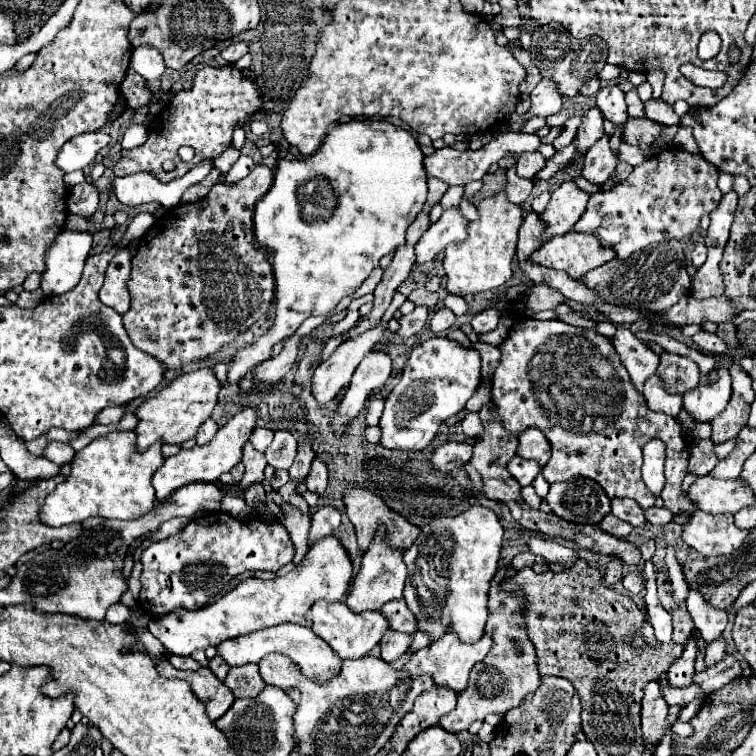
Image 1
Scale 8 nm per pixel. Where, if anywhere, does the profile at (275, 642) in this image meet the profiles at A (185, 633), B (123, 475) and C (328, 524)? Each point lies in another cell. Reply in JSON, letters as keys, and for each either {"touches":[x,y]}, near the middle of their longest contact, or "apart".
{"A":{"touches":[263,629]},"B":"apart","C":"apart"}

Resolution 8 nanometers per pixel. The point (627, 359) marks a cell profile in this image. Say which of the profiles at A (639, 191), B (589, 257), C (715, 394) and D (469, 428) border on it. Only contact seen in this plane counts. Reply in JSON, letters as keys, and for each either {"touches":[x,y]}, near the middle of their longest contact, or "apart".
{"A":"apart","B":"apart","C":"apart","D":"apart"}

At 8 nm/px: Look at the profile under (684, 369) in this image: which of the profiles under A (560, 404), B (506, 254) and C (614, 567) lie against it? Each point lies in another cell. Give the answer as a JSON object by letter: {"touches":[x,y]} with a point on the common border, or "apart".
{"A":"apart","B":"apart","C":"apart"}

